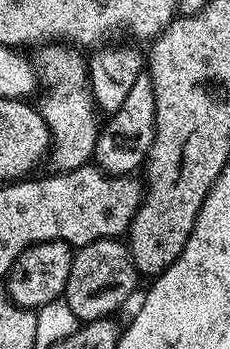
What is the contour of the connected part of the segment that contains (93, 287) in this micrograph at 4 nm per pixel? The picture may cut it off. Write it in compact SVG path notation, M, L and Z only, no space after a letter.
M121 239L88 242L72 258L64 299L79 322L104 320L113 317L114 311L133 294L138 280L140 273L132 262L129 247Z

